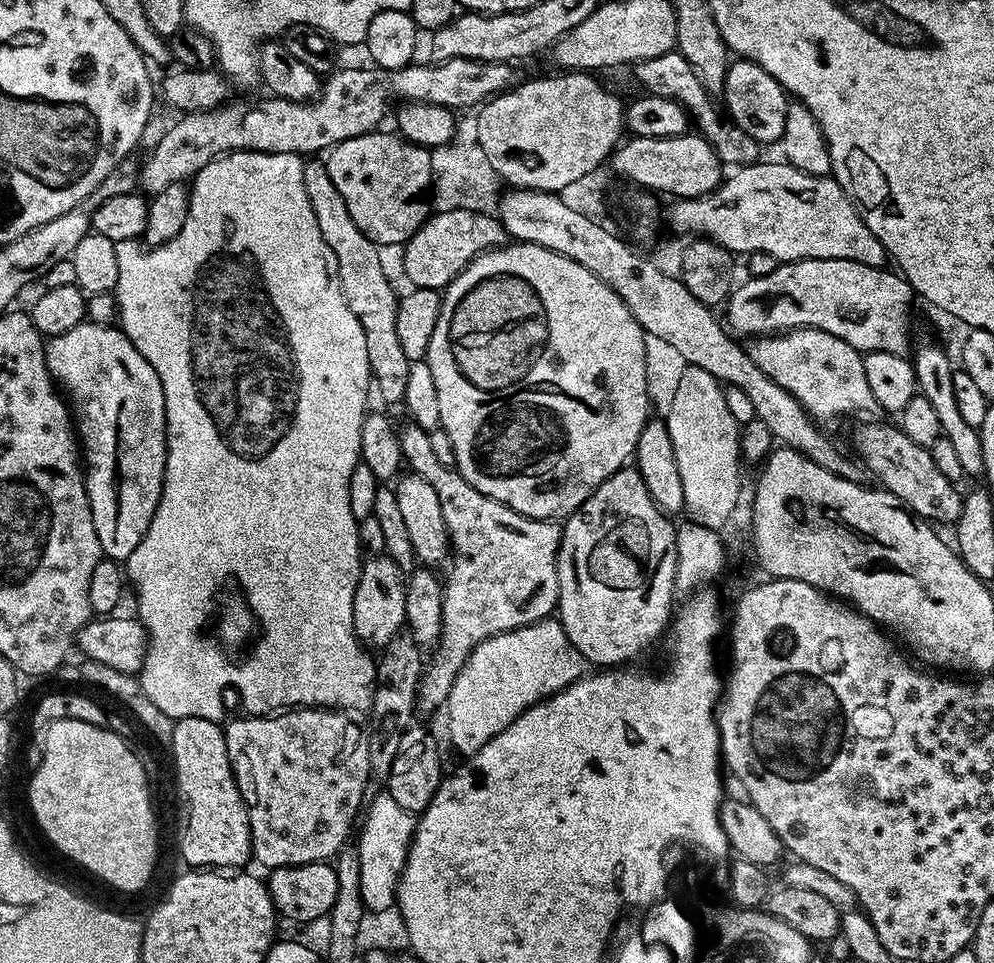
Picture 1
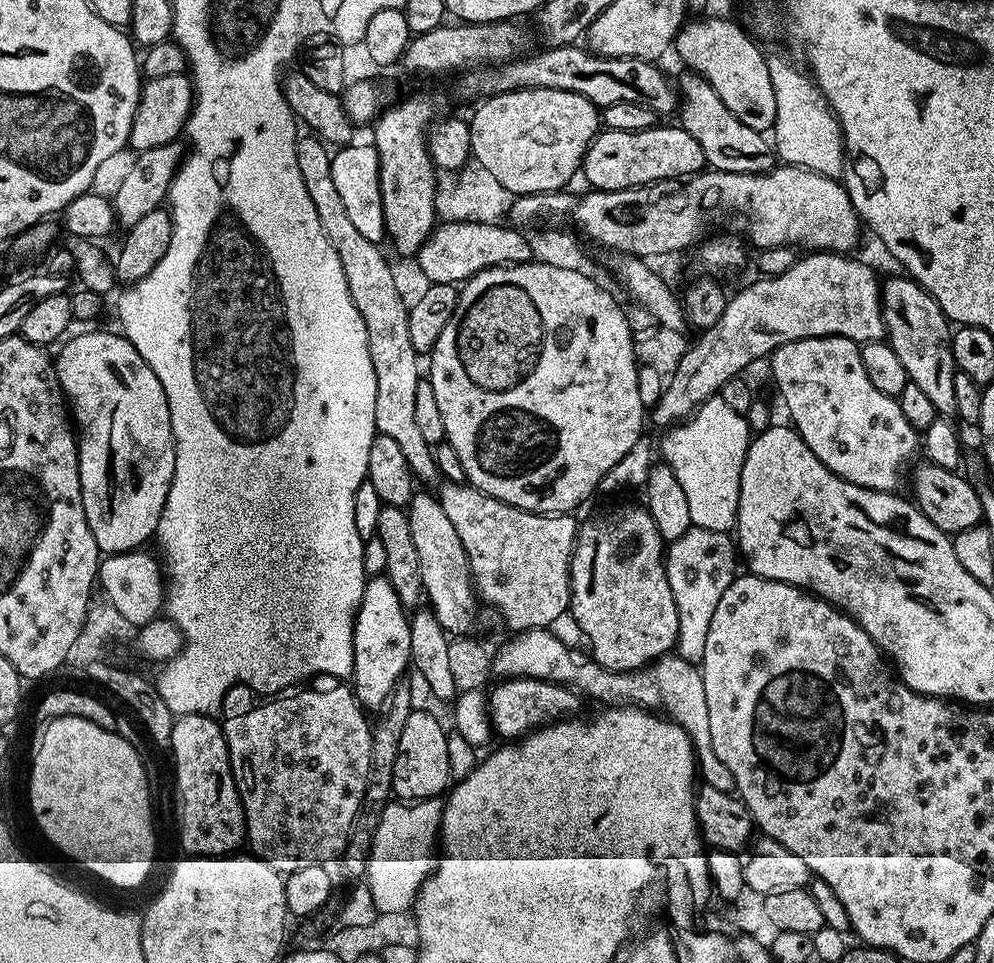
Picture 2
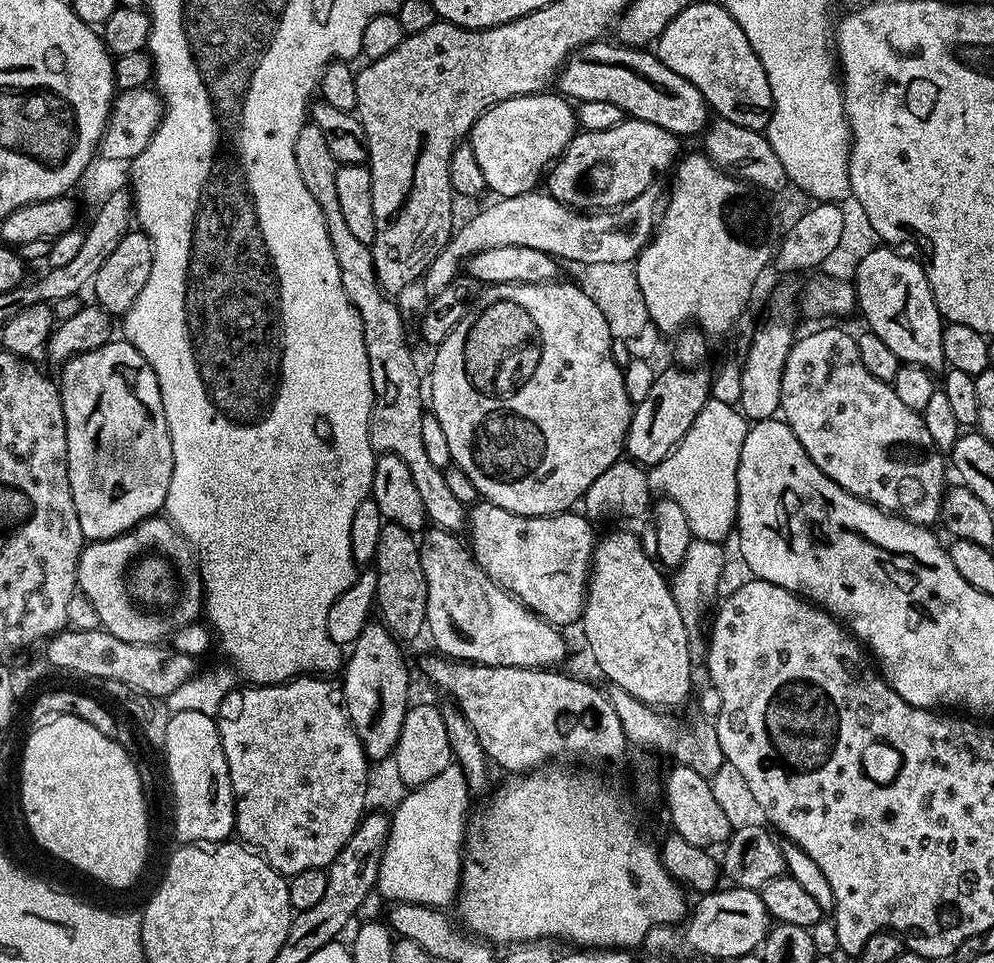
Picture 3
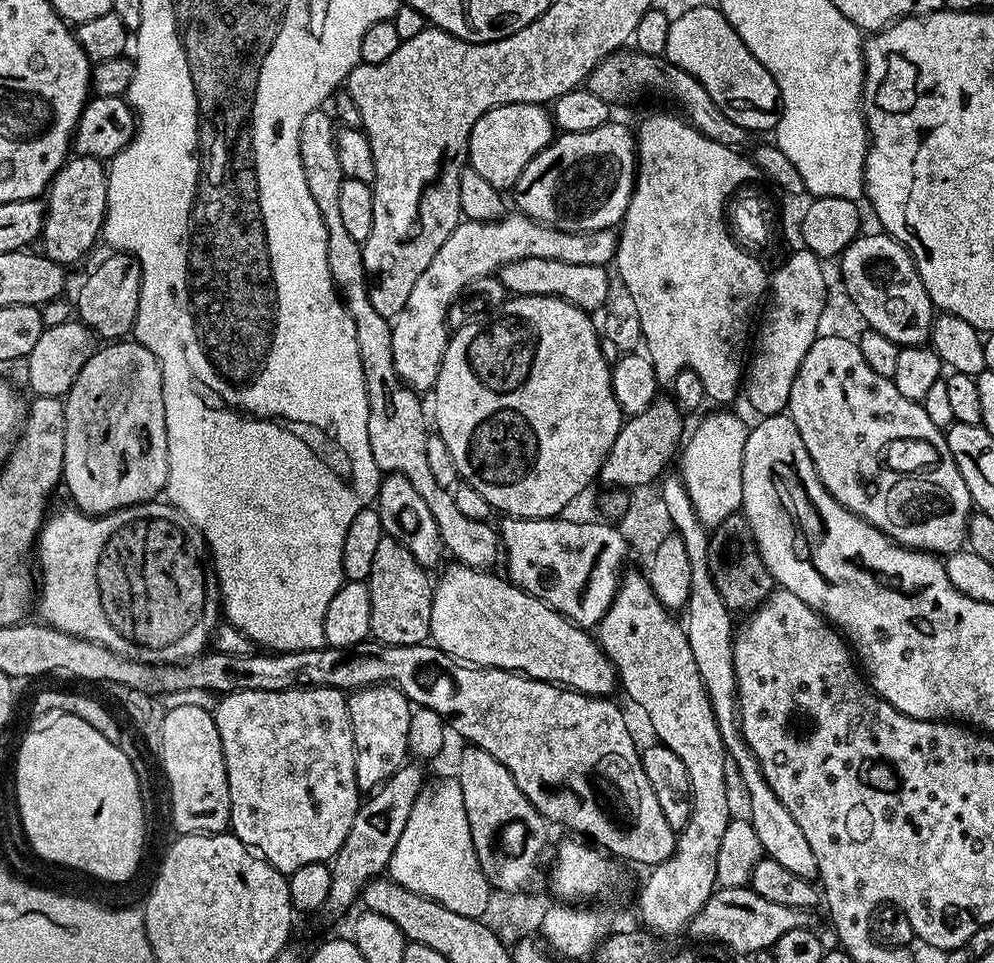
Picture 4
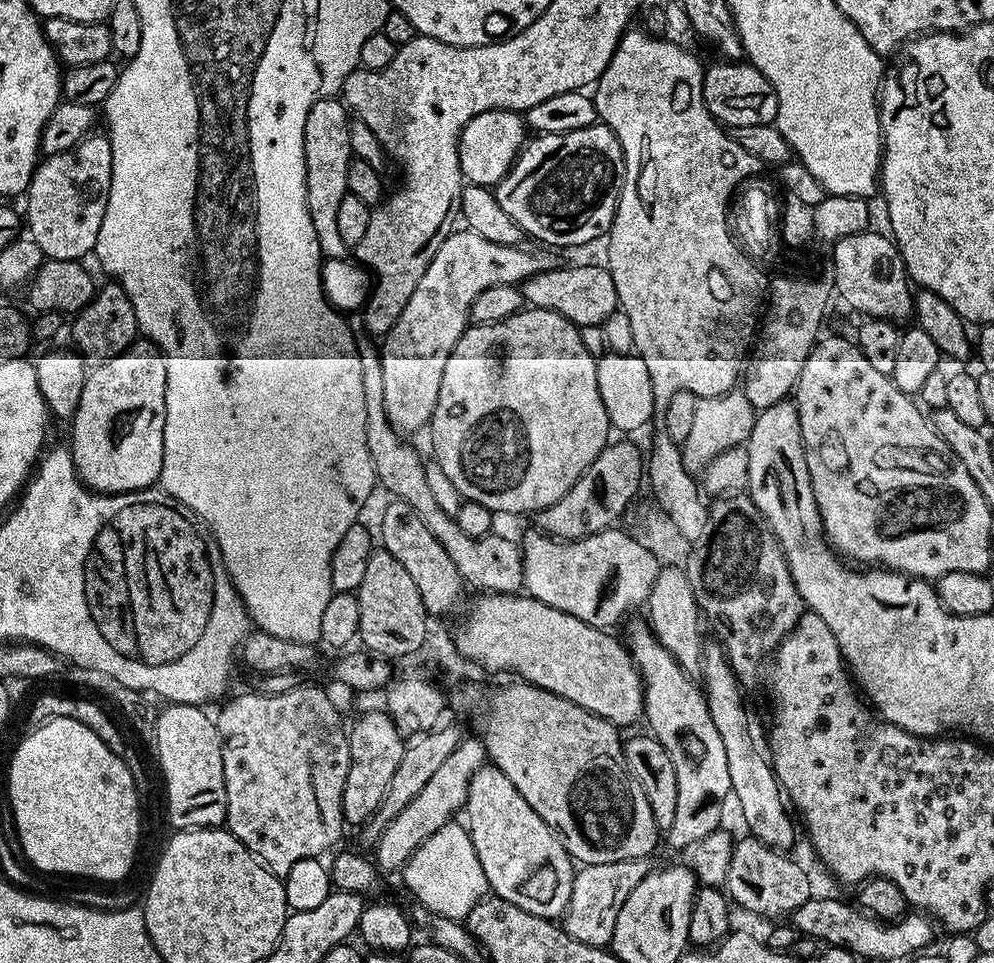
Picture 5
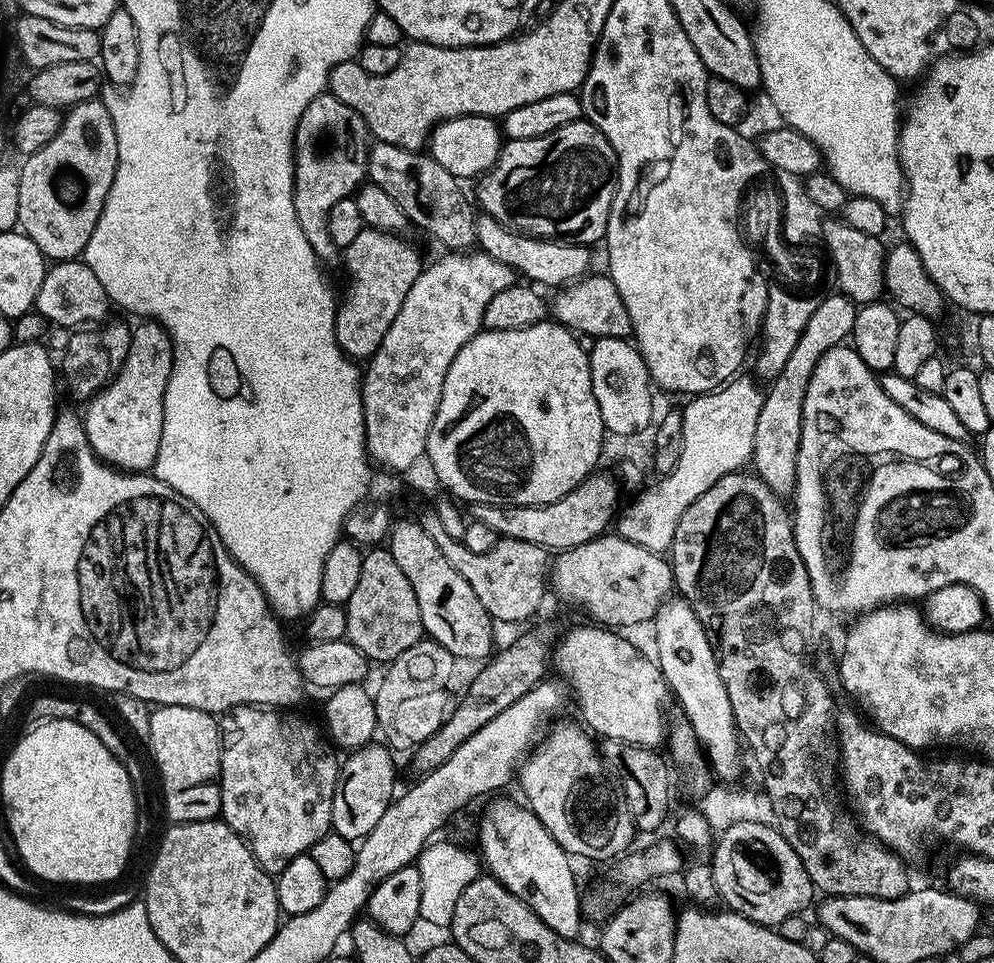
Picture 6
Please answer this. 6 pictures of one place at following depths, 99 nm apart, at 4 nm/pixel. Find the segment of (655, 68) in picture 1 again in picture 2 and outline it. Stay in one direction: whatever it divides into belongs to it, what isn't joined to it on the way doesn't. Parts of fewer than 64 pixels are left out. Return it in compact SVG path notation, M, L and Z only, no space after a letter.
M691 70L681 73L680 84L678 80L678 124L690 134L690 138L698 141L698 146L702 146L704 162L709 169L730 174L762 174L777 167L778 157L765 133L750 130L750 126L738 122L704 76Z

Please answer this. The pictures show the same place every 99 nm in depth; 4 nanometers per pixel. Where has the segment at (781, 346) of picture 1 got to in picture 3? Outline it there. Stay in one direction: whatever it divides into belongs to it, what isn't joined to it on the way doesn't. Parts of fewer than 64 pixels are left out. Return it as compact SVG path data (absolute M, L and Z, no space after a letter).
M820 328L795 341L782 372L779 411L784 423L794 430L798 442L802 442L806 454L810 454L814 466L818 466L826 478L838 482L842 490L915 524L932 526L940 520L946 491L945 453L934 446L923 415L905 406L898 394L894 394L891 384L874 378L874 374L862 366L853 333L840 328Z

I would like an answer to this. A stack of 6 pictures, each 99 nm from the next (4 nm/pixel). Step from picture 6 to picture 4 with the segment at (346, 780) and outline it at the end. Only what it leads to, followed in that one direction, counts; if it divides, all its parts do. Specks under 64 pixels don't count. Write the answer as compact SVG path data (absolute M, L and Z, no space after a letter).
M393 684L357 688L348 696L350 726L354 734L354 774L361 793L368 794L386 783L409 759L407 739L413 705Z

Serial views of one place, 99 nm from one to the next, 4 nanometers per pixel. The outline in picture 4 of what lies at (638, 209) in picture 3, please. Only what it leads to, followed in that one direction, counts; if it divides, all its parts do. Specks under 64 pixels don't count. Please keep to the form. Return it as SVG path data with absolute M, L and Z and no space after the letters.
M505 214L498 220L474 222L464 220L453 230L450 238L442 242L442 250L434 259L406 298L406 306L392 321L392 345L394 346L394 370L400 379L417 393L435 389L440 363L448 345L450 329L448 311L458 294L474 278L499 273L500 267L518 258L554 258L554 262L578 262L582 266L608 266L616 258L617 233L611 228L593 232L563 232L523 214Z

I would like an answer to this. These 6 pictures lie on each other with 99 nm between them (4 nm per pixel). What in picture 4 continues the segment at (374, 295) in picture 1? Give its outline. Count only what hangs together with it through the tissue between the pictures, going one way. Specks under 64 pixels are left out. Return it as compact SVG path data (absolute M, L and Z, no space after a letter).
M324 110L306 114L302 130L298 130L298 150L302 158L302 170L306 174L306 186L310 186L310 195L314 197L318 214L322 214L322 222L326 226L326 254L332 282L352 316L354 334L358 334L358 358L362 358L362 374L368 395L370 454L374 454L374 462L381 473L402 474L410 480L414 490L422 494L430 514L434 514L434 522L438 522L438 534L444 544L444 551L449 557L452 555L451 559L455 563L471 568L491 569L492 563L499 561L502 556L499 531L493 525L491 528L488 520L475 520L461 514L451 491L438 486L438 481L430 470L430 462L426 459L426 438L430 434L430 428L429 425L428 428L424 425L421 397L415 388L409 388L400 379L398 370L394 370L391 323L382 318L382 314L378 314L378 310L374 310L370 302L368 275L364 273L364 249L361 241L350 238L350 233L342 223L338 186L342 186L345 179L342 165L338 163L337 125L329 113L328 116Z

